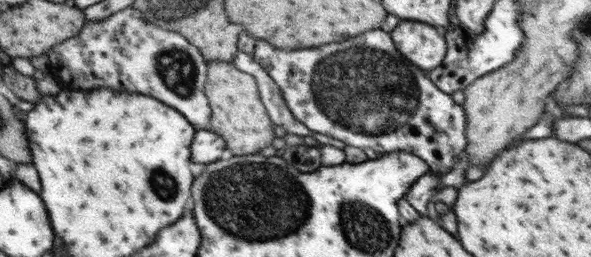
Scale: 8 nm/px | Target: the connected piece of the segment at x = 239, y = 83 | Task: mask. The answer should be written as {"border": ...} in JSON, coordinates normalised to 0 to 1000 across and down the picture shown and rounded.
{"border":[[[357,237],[352,245],[349,362],[359,412],[359,510],[381,537],[391,591],[401,607],[426,603],[462,560],[465,486],[442,397],[431,296],[408,280],[393,241]]]}

